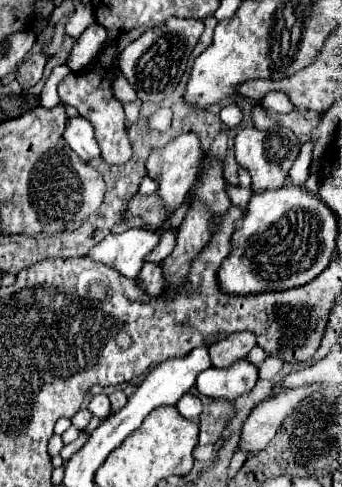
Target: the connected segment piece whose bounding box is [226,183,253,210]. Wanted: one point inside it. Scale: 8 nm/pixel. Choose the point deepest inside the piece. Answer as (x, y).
(239, 196)

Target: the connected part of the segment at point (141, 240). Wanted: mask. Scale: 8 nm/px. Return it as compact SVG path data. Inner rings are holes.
M131 228L121 234L109 234L95 248L91 248L89 256L115 268L127 278L137 278L143 266L143 258L157 246L157 242L159 234Z

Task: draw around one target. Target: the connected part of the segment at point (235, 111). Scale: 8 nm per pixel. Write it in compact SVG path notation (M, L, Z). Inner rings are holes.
M227 104L227 106L221 110L219 118L221 118L223 124L227 124L229 128L235 128L235 126L241 124L241 120L243 120L243 112L241 112L241 108L239 108L237 104Z

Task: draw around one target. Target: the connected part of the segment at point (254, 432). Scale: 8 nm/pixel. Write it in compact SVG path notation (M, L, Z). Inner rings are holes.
M301 386L295 390L283 390L257 404L241 428L239 450L247 452L249 458L255 456L259 450L263 450L263 446L267 446L275 436L283 418L293 412L299 400L321 388L323 386Z

